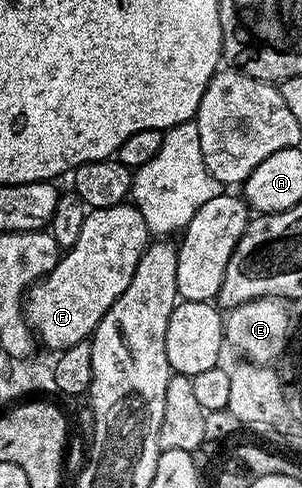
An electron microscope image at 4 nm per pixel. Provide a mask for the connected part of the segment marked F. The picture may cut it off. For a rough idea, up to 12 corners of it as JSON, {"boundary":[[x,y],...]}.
{"boundary":[[133,203],[90,209],[24,298],[37,340],[87,340],[152,234]]}

